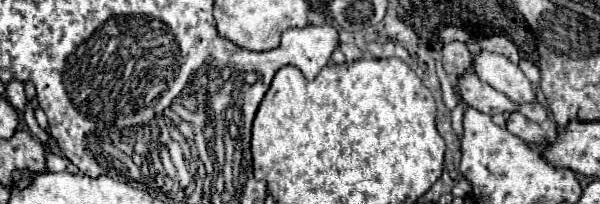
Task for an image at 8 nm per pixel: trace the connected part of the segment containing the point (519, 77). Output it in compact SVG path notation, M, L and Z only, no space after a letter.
M482 50L474 62L474 68L482 82L506 94L512 102L518 102L518 104L536 102L536 92L530 80L524 76L520 66L512 64L506 56Z

